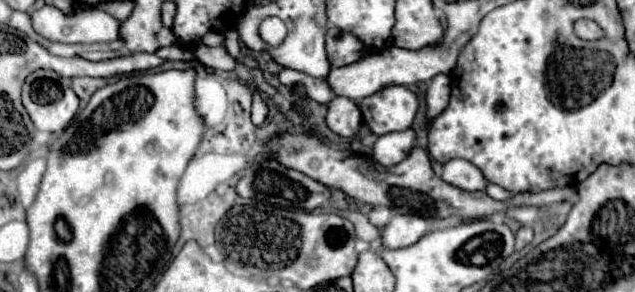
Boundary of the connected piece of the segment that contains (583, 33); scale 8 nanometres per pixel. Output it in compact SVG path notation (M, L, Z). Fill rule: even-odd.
M577 21L573 27L575 27L575 35L577 35L579 39L599 39L599 37L603 37L603 31L599 29L597 23Z

